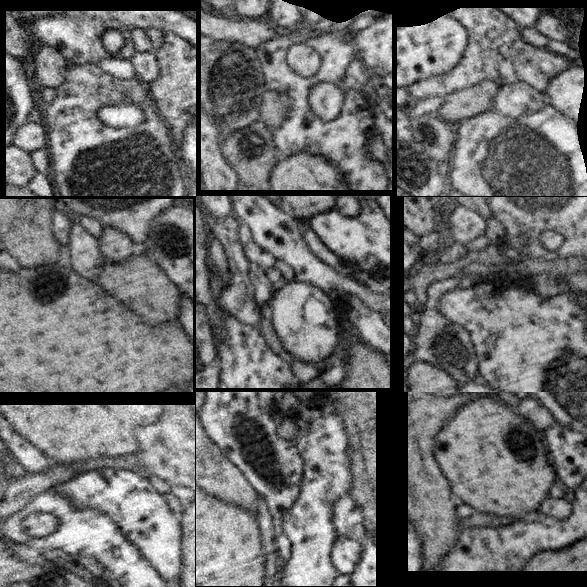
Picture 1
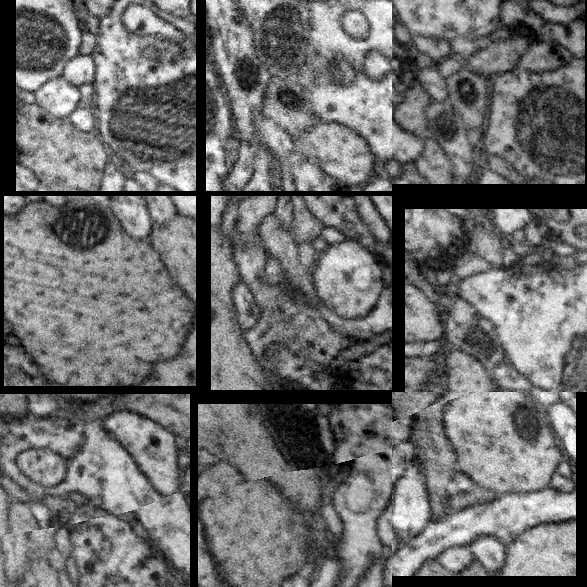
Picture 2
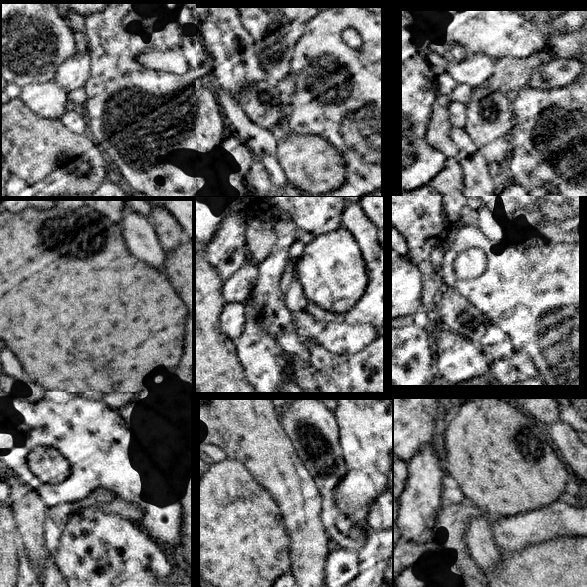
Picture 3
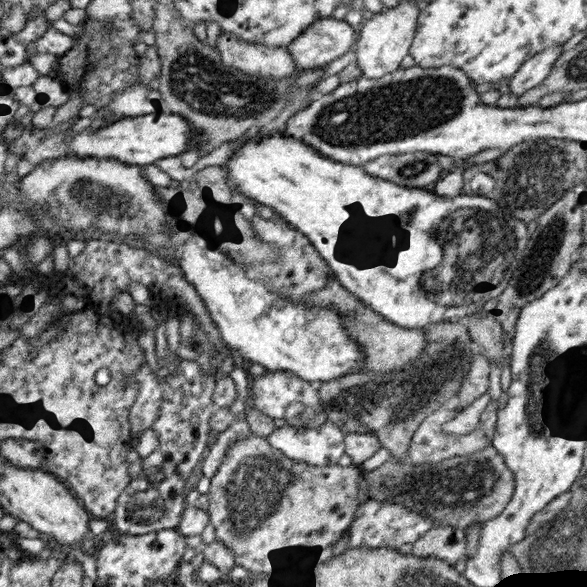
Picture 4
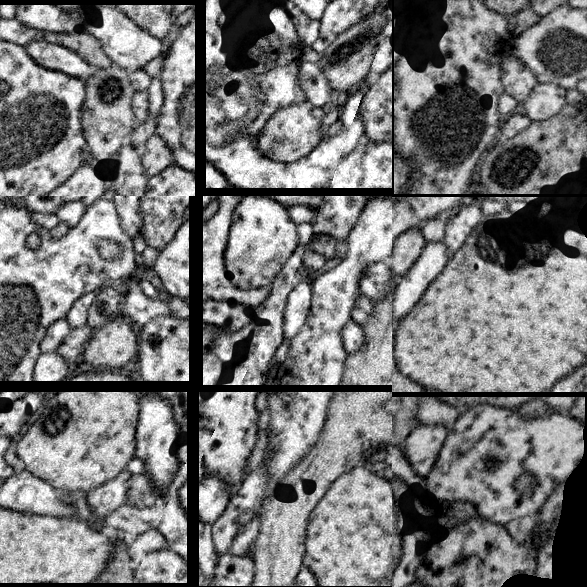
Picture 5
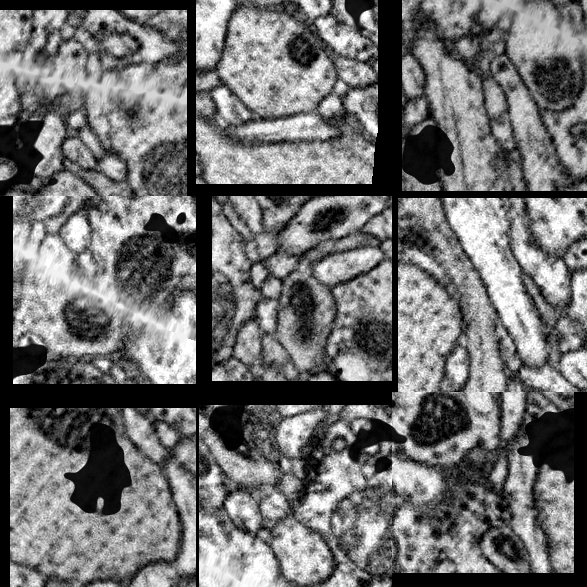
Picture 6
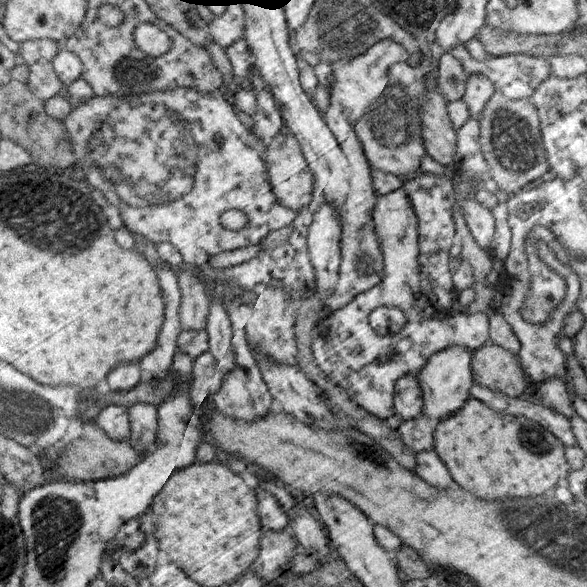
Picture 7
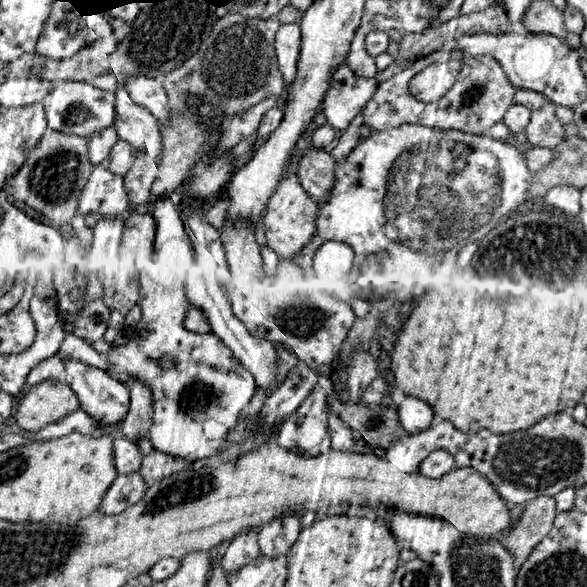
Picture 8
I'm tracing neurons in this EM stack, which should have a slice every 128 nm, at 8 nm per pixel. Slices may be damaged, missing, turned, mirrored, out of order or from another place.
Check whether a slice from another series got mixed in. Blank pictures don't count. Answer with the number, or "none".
4

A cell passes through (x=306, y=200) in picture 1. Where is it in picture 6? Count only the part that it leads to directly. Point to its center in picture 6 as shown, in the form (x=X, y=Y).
(x=306, y=559)

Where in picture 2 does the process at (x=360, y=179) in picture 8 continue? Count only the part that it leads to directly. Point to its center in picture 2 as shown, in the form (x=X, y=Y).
(x=377, y=110)

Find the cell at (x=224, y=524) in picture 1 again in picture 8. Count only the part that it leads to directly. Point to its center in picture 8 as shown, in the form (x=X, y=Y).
(x=340, y=569)

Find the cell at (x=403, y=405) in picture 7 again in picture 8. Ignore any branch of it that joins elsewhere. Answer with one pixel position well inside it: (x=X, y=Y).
(x=136, y=426)

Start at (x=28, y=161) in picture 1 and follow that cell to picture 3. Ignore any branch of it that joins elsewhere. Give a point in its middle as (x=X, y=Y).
(x=49, y=100)

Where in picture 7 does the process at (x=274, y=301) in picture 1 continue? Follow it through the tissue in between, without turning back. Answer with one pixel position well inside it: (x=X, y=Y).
(x=348, y=186)

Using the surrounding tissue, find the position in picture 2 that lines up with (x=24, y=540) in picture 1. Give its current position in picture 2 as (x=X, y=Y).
(x=35, y=478)

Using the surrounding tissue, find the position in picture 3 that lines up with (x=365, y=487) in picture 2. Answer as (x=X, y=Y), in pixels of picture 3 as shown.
(x=358, y=486)

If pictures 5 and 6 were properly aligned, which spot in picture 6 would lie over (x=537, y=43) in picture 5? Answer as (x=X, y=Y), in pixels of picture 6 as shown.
(x=66, y=196)

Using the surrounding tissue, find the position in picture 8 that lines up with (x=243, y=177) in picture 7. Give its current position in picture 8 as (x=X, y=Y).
(x=327, y=218)

